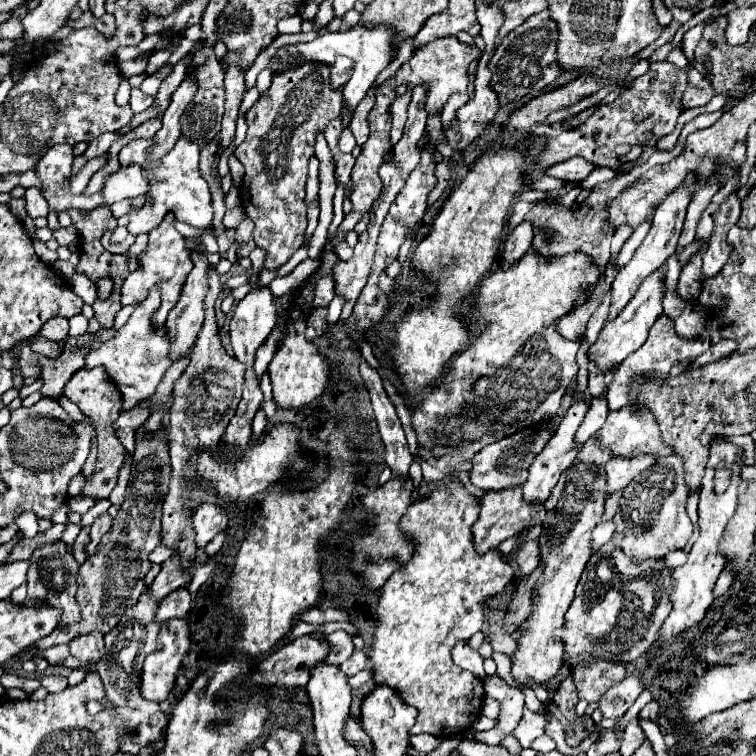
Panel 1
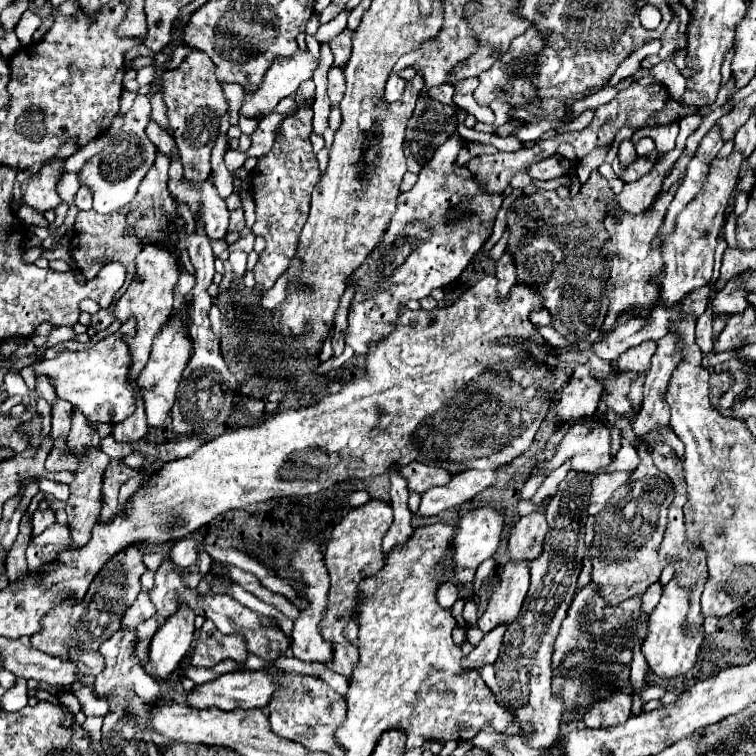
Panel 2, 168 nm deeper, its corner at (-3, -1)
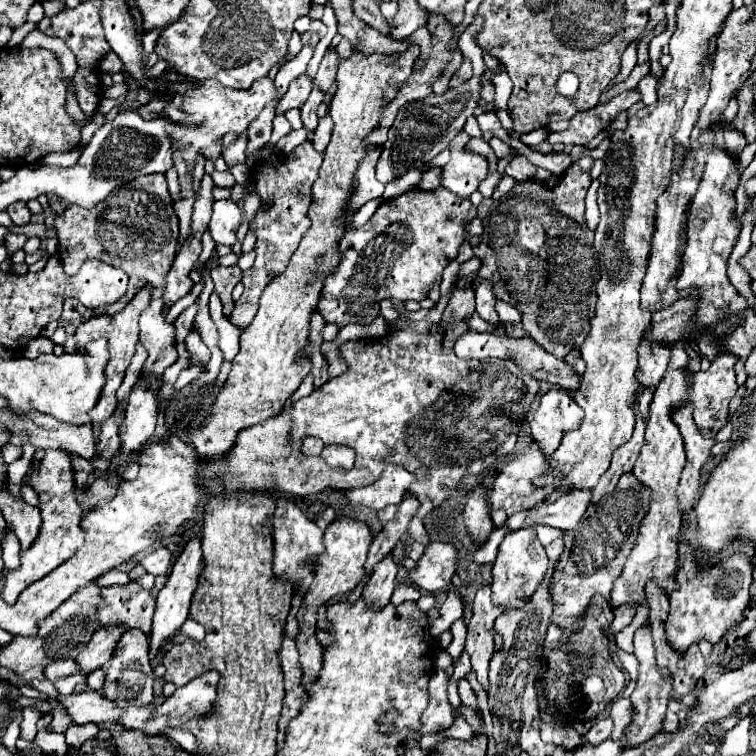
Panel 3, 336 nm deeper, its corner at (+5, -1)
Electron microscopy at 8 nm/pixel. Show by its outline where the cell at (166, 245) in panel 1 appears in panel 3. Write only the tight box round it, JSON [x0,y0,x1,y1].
[76,287,150,437]

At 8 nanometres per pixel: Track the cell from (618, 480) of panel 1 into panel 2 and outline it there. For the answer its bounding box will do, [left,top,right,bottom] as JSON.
[588,471,632,515]

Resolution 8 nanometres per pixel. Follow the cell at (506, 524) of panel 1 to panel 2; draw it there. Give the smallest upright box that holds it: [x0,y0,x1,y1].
[452,507,506,583]

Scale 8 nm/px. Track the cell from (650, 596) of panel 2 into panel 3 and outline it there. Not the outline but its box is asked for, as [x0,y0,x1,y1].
[610,705,632,741]

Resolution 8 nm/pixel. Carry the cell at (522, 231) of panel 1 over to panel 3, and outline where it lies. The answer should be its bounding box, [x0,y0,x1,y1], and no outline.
[476,281,500,327]

